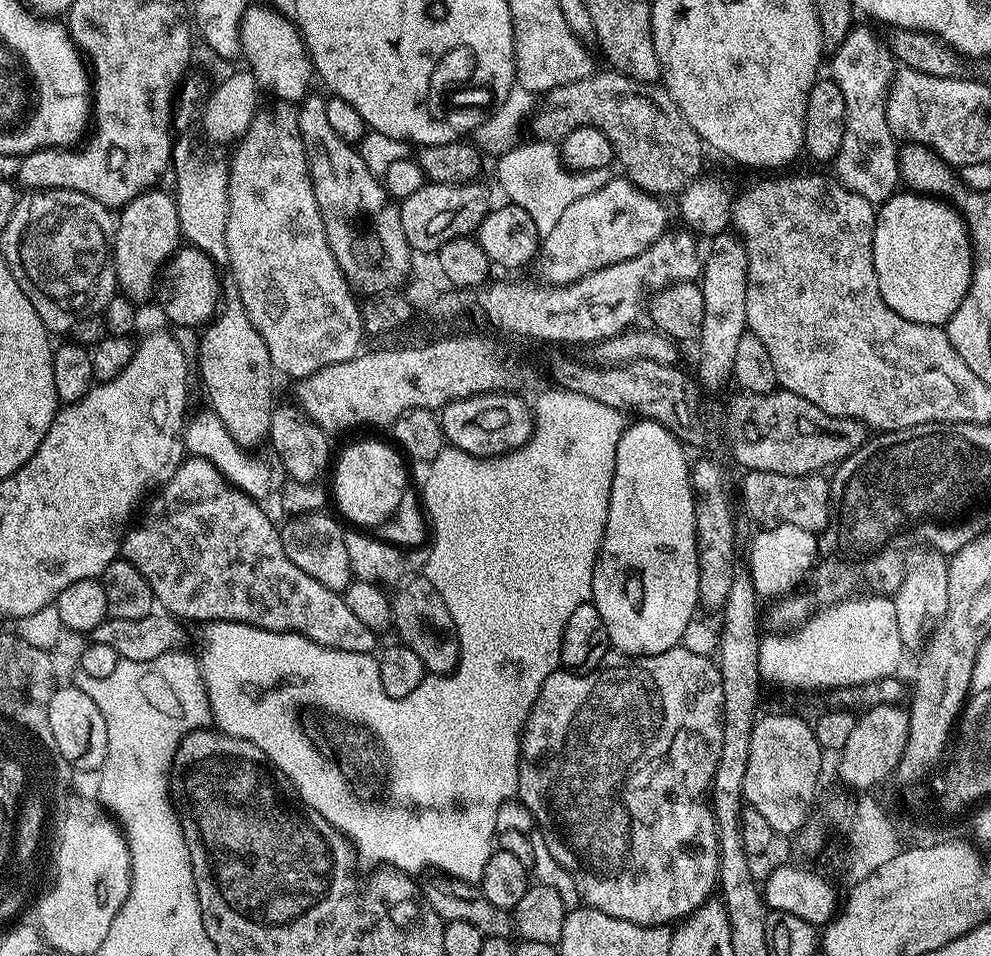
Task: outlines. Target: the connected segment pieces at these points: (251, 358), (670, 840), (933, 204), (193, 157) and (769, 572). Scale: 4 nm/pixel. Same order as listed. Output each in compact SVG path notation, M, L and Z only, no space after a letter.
M228 286L223 289L222 303L218 311L213 315L207 324L203 325L200 336L200 345L194 352L194 364L200 367L200 380L204 383L204 388L208 391L208 400L211 411L218 414L220 421L230 430L234 442L238 442L245 450L255 449L255 444L265 443L270 422L272 421L272 410L274 399L272 400L272 376L274 369L270 362L270 350L266 350L266 342L262 334L250 322L246 310L240 301L240 295L235 286Z
M677 646L666 650L657 656L630 656L625 655L621 664L616 664L613 668L609 666L601 666L595 672L570 672L567 670L557 670L554 674L550 674L546 678L546 682L542 686L542 690L538 694L538 698L532 707L532 713L528 715L528 722L524 725L522 737L518 742L518 787L516 787L516 796L521 804L527 806L530 814L535 818L537 825L546 833L549 846L549 854L553 856L564 868L571 872L576 880L577 890L580 893L580 899L585 905L594 910L602 910L602 914L610 914L610 918L622 918L626 922L634 922L642 926L650 926L651 924L671 925L671 920L687 918L705 903L713 895L714 889L718 884L720 867L718 866L718 858L720 851L718 850L718 834L716 833L716 823L712 817L712 809L706 803L706 790L711 789L712 779L714 778L714 770L718 770L718 754L722 754L722 734L724 733L724 695L722 694L722 678L720 677L720 669L709 657L699 656L691 653L690 650L683 646Z
M900 190L897 196L879 205L876 228L872 231L872 257L878 274L878 290L886 306L890 306L890 310L898 313L903 320L915 324L947 325L972 281L972 240L963 216L951 203L911 190Z
M192 140L175 141L170 161L171 171L176 171L176 188L174 199L178 210L180 235L191 247L206 253L213 262L224 262L228 259L226 246L226 218L228 217L228 165L226 156L212 148L203 148Z
M777 524L775 528L764 528L748 544L748 565L746 571L752 579L757 597L779 598L795 589L796 584L811 573L817 563L816 540L811 532L798 526Z

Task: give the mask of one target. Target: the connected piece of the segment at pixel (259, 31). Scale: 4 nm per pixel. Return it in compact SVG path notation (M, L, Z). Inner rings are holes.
M253 6L245 12L240 23L240 51L248 59L247 71L254 74L257 85L280 102L299 105L309 95L308 83L314 80L314 69L300 29L291 19L283 20L272 8Z

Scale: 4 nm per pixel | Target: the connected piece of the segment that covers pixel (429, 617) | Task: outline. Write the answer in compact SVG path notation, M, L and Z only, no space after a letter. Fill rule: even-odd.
M423 574L413 575L405 579L391 593L392 628L399 639L418 658L422 658L425 669L432 674L447 674L456 669L460 660L460 642L456 639L456 627L452 621L450 610L442 602L442 594L430 586ZM397 591L397 592L396 592ZM396 592L396 593L395 593Z

